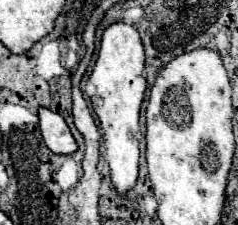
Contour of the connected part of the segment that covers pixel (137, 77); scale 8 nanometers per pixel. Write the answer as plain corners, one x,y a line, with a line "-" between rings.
115,22
105,28
101,38
101,48
97,54
97,62
91,72
91,82
97,88
97,94
91,98
93,110
99,118
103,138
105,138
105,158
111,168
111,180
119,194
125,194
133,188
139,172
139,112
145,98
147,82
141,76
143,72
143,42
135,26
125,22

